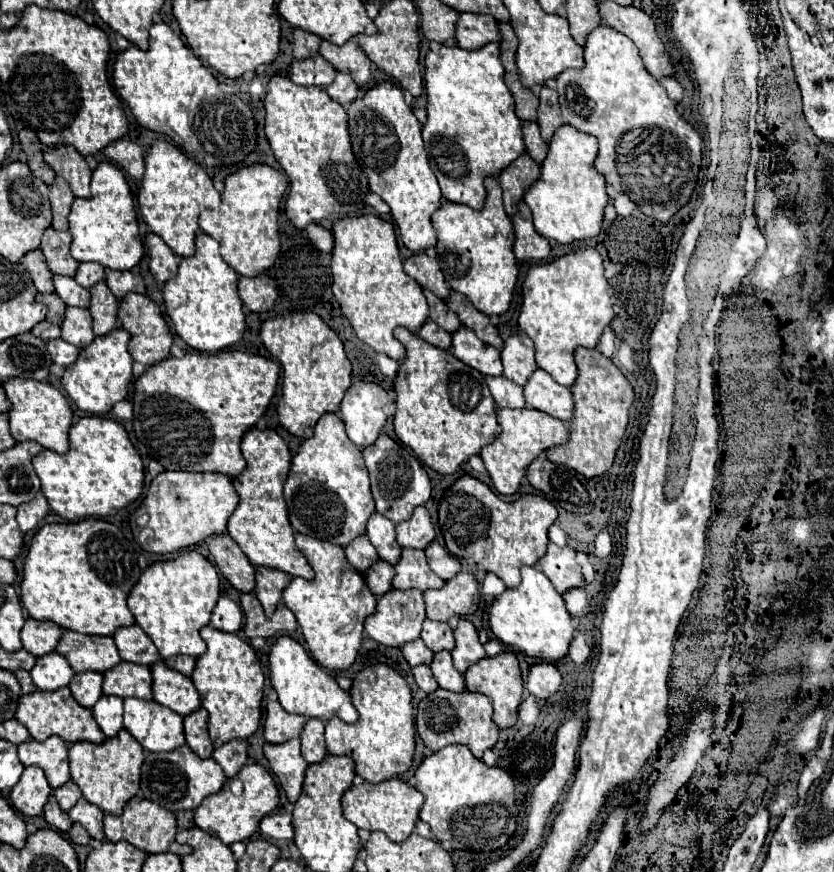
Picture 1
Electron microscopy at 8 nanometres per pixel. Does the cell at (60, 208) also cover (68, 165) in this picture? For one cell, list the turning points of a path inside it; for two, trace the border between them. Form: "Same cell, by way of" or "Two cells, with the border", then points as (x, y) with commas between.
Two cells, with the border (57, 175), (59, 177), (64, 178), (64, 180), (68, 182), (70, 188), (72, 189), (72, 192), (74, 193), (75, 199)

